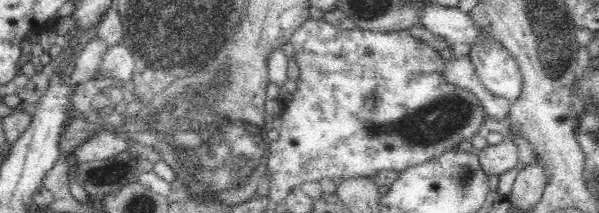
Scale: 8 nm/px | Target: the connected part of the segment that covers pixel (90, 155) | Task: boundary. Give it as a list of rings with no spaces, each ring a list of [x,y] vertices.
[[[102,129],[95,135],[88,137],[86,142],[82,142],[70,154],[74,164],[79,165],[84,162],[103,161],[116,157],[116,154],[120,154],[120,152],[124,152],[128,148],[126,138],[120,137],[118,133],[114,133],[110,129]]]

